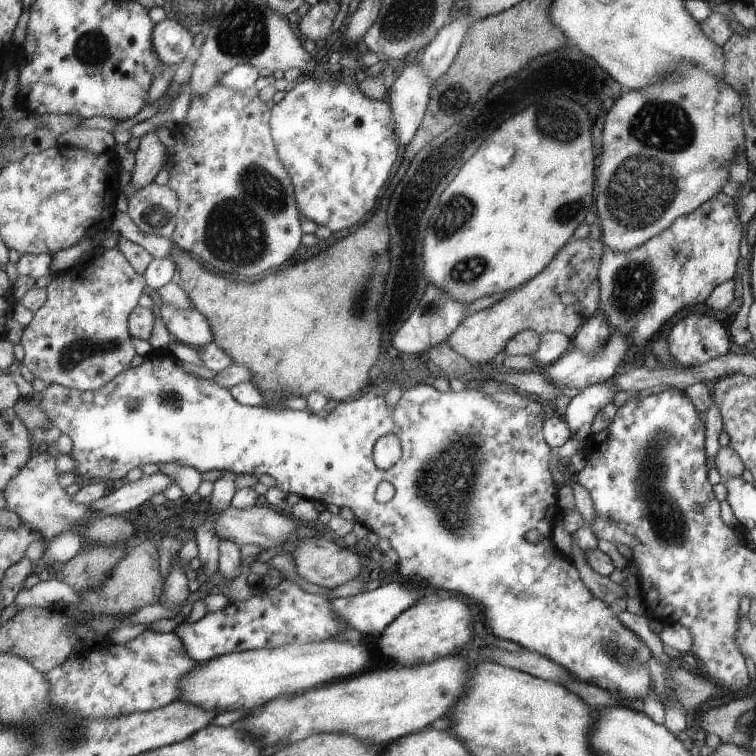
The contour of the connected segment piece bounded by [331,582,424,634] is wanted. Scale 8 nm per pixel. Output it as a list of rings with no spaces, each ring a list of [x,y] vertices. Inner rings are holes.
[[[390,583],[380,585],[371,591],[362,591],[357,595],[335,598],[332,601],[335,612],[341,619],[347,620],[347,626],[356,628],[361,633],[380,634],[403,610],[410,608],[412,603],[422,599],[424,586],[407,583]]]

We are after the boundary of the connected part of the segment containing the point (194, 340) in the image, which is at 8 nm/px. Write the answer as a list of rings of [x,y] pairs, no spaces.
[[[161,304],[161,317],[177,340],[191,347],[203,347],[213,340],[210,323],[194,307],[188,310]]]

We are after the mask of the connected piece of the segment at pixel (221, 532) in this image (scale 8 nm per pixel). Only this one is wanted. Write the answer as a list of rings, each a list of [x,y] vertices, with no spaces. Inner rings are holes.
[[[230,504],[215,516],[214,528],[220,539],[235,542],[239,547],[245,544],[258,544],[258,546],[263,546],[263,550],[265,550],[288,539],[297,528],[290,518],[276,511],[277,510],[270,505],[254,505],[250,508],[239,509]]]

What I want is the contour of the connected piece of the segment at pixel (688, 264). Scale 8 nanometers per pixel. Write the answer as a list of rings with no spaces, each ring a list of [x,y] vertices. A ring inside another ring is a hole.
[[[720,192],[634,250],[622,252],[605,246],[599,266],[599,308],[595,314],[604,316],[612,331],[632,337],[633,349],[644,350],[644,344],[680,310],[702,305],[716,286],[732,279],[740,258],[740,238],[737,202]]]

